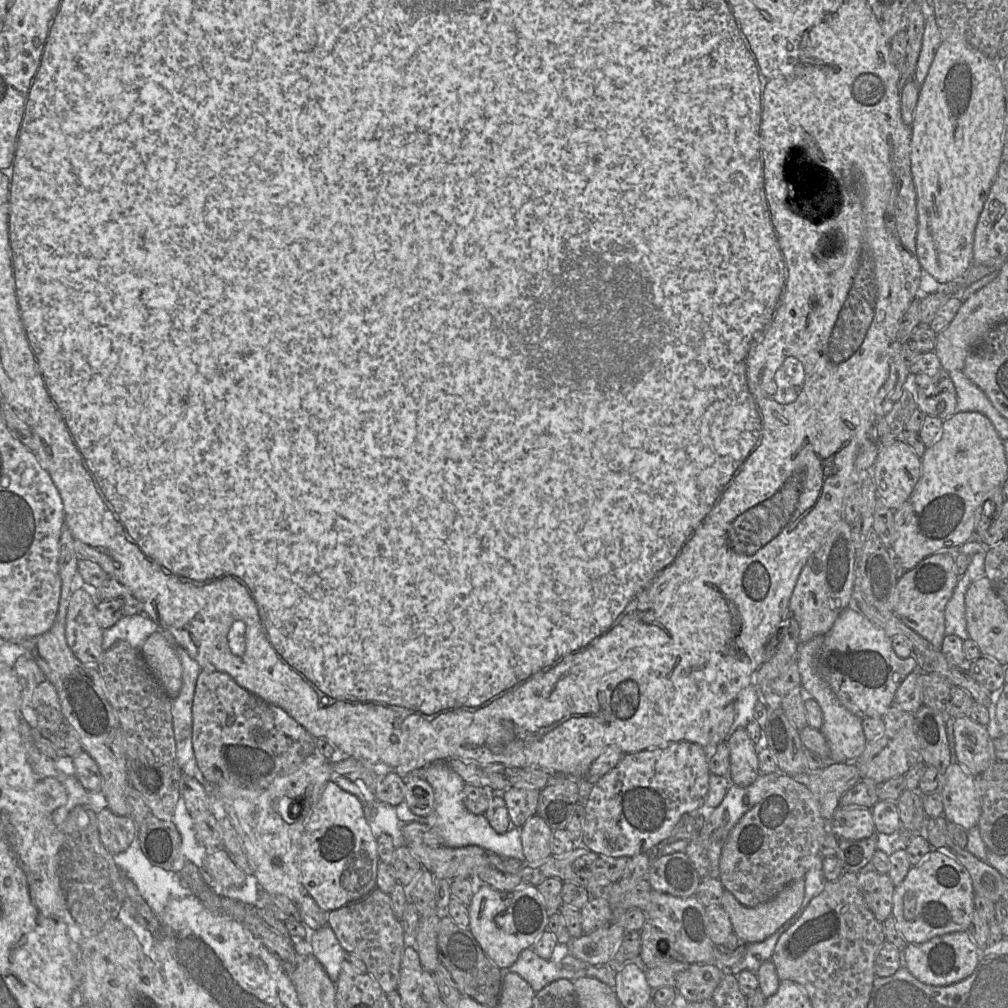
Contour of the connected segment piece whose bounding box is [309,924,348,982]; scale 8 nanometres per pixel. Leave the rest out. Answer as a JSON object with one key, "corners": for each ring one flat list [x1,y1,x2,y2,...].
{"corners":[[327,924,312,932,309,938,312,955,321,963,329,978,336,982,348,953,342,948,334,931]]}

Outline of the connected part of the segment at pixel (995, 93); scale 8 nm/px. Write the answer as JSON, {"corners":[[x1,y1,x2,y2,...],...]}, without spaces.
{"corners":[[943,41,938,48,928,75,919,89,919,98,911,125,911,173,916,190,917,202,917,257,924,272,931,275,938,283,948,283,962,276,973,264,973,242,976,224,988,197,992,183,997,175,1002,160,1004,120,1006,112,1005,88,997,59,990,59,978,50,963,42]]}

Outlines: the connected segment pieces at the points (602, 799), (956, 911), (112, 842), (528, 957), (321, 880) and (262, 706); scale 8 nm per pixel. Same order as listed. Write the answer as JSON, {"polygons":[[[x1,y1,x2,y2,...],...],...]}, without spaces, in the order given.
{"polygons":[[[688,741,624,754,613,769,593,783,585,804,584,824,578,843,608,857,632,858,652,851,671,835,684,814,703,809,709,790,710,774,705,749]],[[932,849,921,863,911,866,893,894,892,915,896,929,908,944,921,944,947,933,966,932,974,910,969,872,958,861,936,849]],[[108,807,97,813,98,831,102,844,111,855,128,849,137,837,138,825,128,816,118,816]],[[533,948,523,950,512,966,500,971,502,978,507,973,517,973,536,993,556,980,568,979,573,982,578,979,576,972,562,968,560,963,554,959,541,958]],[[330,780,308,818,300,841,299,871,306,894,326,913,368,895,377,887,377,838,355,795]],[[202,670,197,680,192,707,192,748,198,768,201,771,205,781,212,788,217,788,221,784,232,784,237,788,247,790,248,792,263,792,268,788,274,779,293,772,309,755,316,752,316,739,312,737,303,726,301,726,283,709,266,702,265,700,242,688,227,673,217,670]]]}

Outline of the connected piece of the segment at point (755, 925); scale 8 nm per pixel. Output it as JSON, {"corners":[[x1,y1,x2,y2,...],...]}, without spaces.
{"corners":[[800,878,788,884,771,900,756,907,742,905,734,895,724,889,721,906,729,916,733,926,733,932,739,937,742,943,751,944,760,942,777,931,788,921,800,908,805,894,805,880]]}

